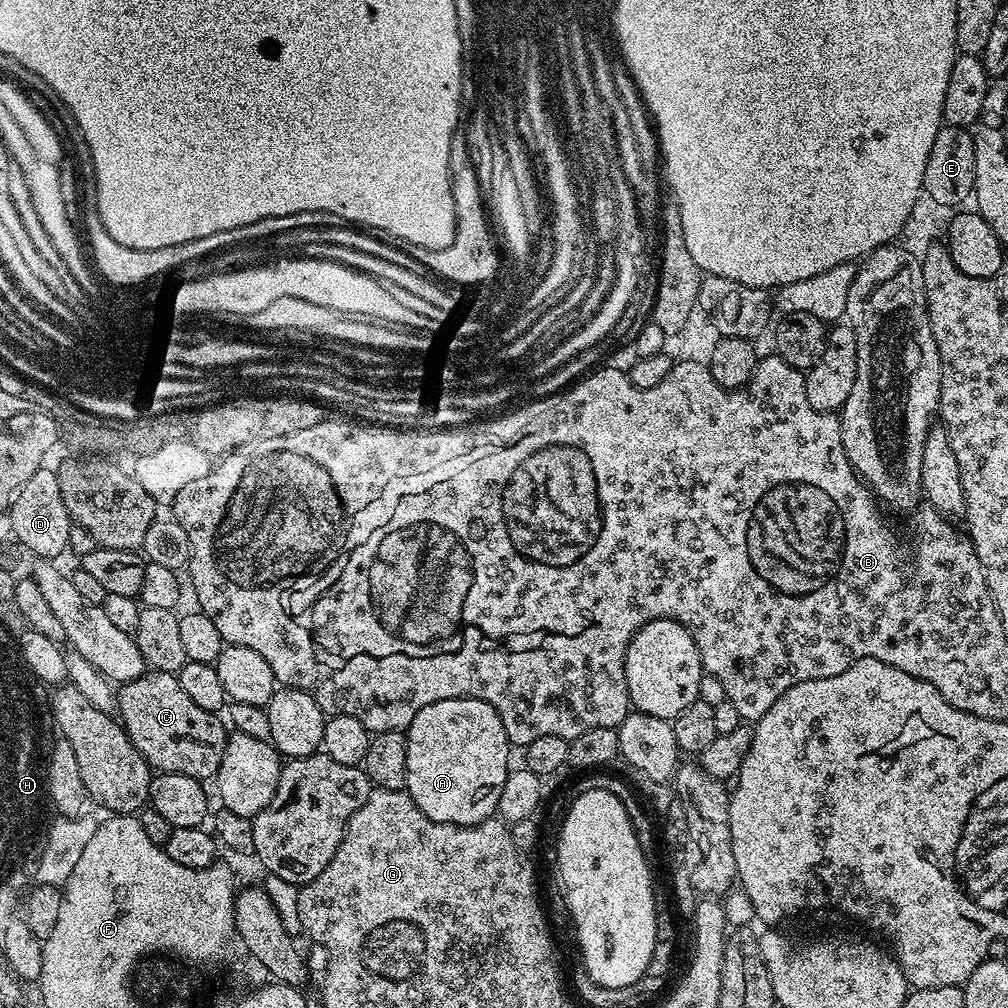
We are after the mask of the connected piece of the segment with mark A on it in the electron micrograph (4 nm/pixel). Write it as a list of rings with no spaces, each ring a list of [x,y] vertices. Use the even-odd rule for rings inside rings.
[[[469,696],[439,700],[418,710],[406,735],[404,788],[426,818],[469,828],[497,815],[498,798],[510,771],[510,745],[494,706]]]

